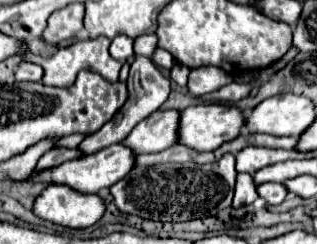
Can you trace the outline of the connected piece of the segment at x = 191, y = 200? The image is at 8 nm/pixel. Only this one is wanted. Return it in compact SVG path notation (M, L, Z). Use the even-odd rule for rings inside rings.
M225 154L221 160L213 164L155 164L155 166L137 166L133 168L125 178L121 178L117 184L113 184L109 190L115 198L115 206L125 214L135 214L147 220L163 220L163 222L185 222L193 218L207 218L215 216L219 210L231 206L233 200L233 186L235 186L235 156Z

